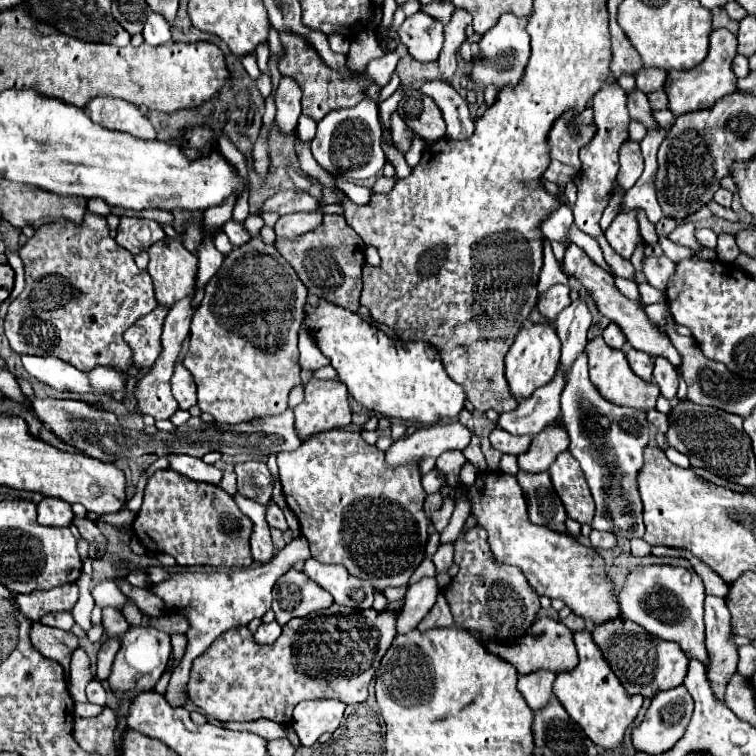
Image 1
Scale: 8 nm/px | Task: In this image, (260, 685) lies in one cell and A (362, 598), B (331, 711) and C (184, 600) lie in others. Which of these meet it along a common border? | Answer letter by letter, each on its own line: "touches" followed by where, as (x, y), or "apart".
A: touches (350, 607)
B: touches (315, 699)
C: touches (206, 649)

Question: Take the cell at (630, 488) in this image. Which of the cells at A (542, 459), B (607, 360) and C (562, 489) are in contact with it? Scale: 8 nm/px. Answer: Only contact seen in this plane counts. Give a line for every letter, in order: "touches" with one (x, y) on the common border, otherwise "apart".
A: touches (567, 433)
B: touches (605, 396)
C: touches (585, 483)

